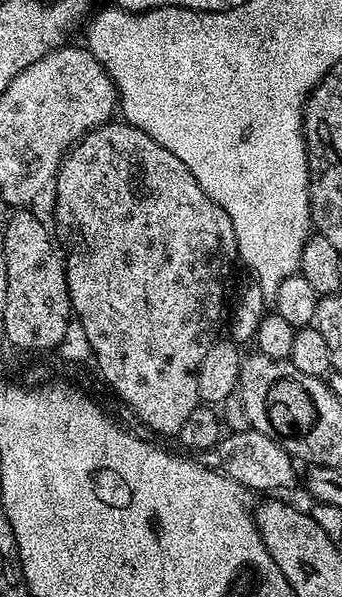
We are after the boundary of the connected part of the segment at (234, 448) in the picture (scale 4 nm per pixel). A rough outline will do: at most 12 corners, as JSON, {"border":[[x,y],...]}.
{"border":[[250,428],[202,451],[248,492],[287,490],[296,459]]}

